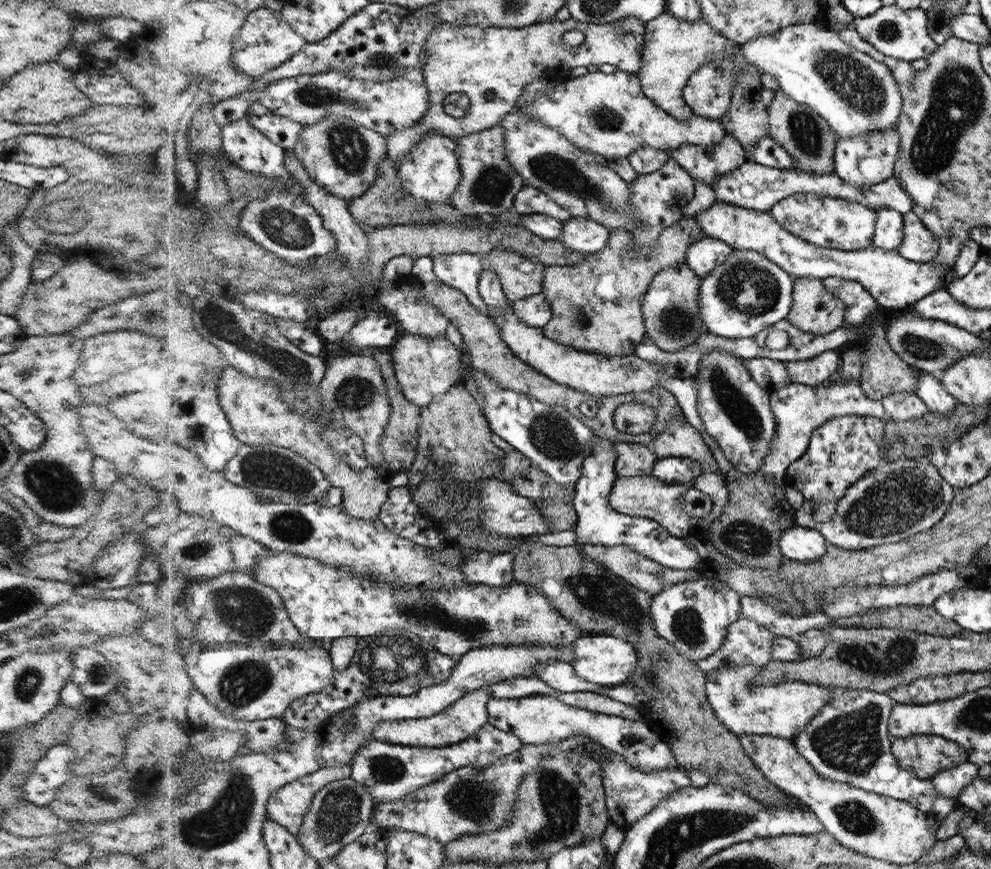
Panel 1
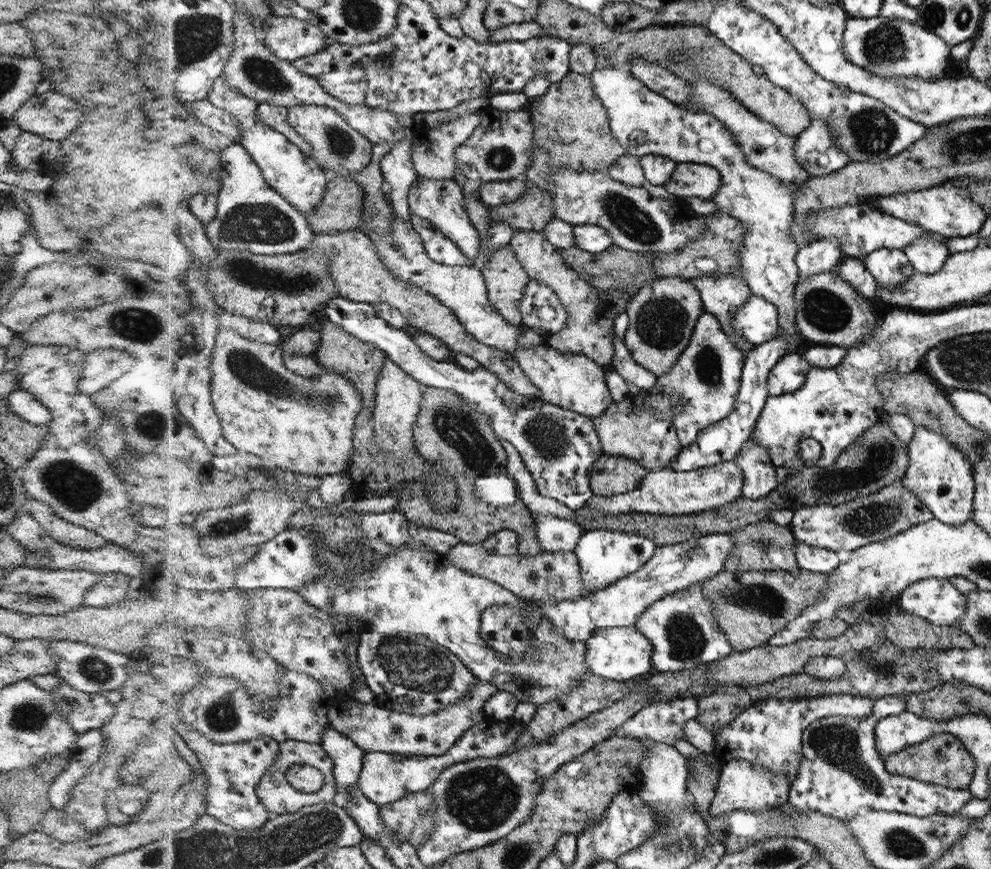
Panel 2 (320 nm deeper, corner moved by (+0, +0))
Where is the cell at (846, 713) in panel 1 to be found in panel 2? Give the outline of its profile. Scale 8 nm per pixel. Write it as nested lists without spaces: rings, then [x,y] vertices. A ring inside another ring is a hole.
[[[888,695],[874,701],[870,717],[820,718],[804,729],[802,764],[798,776],[791,782],[787,804],[796,812],[819,812],[842,820],[864,810],[902,812],[922,818],[938,813],[953,815],[972,801],[974,796],[969,788],[952,789],[920,782],[886,769],[883,755],[876,747],[875,726],[883,718],[906,711],[907,697]]]

